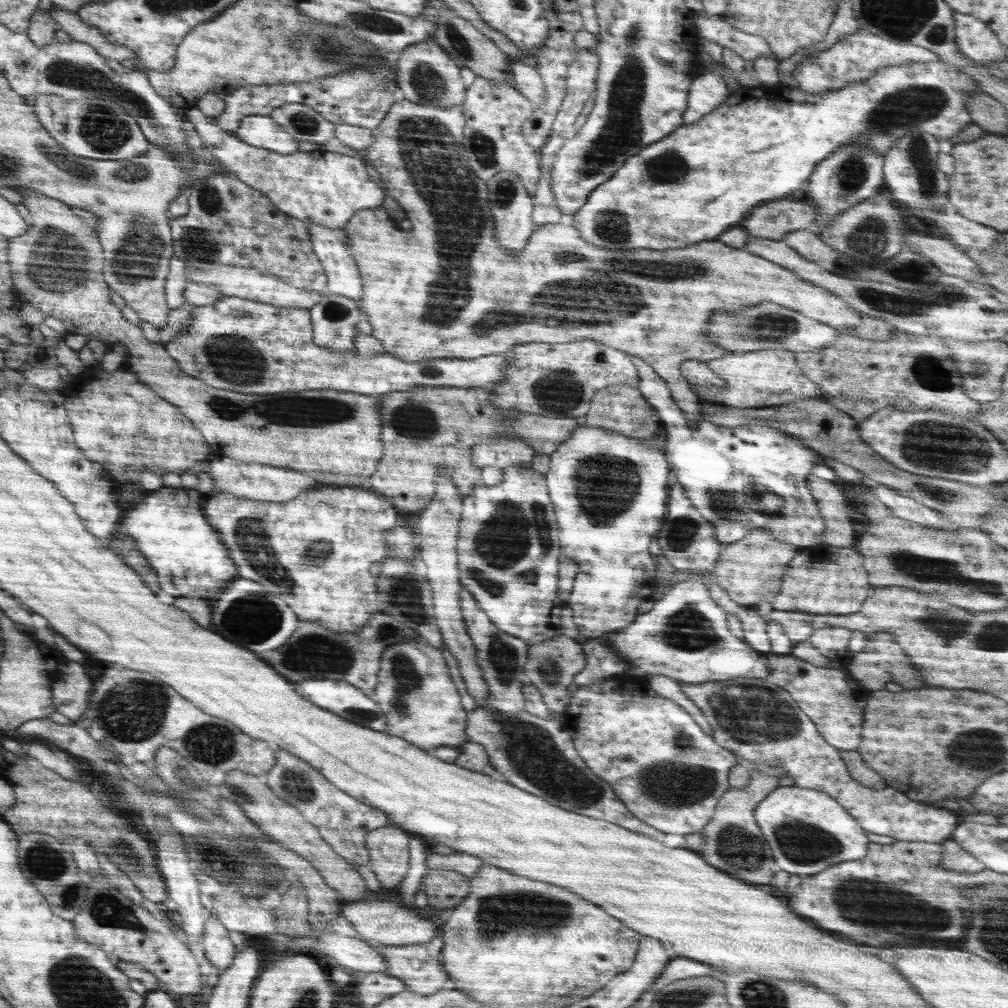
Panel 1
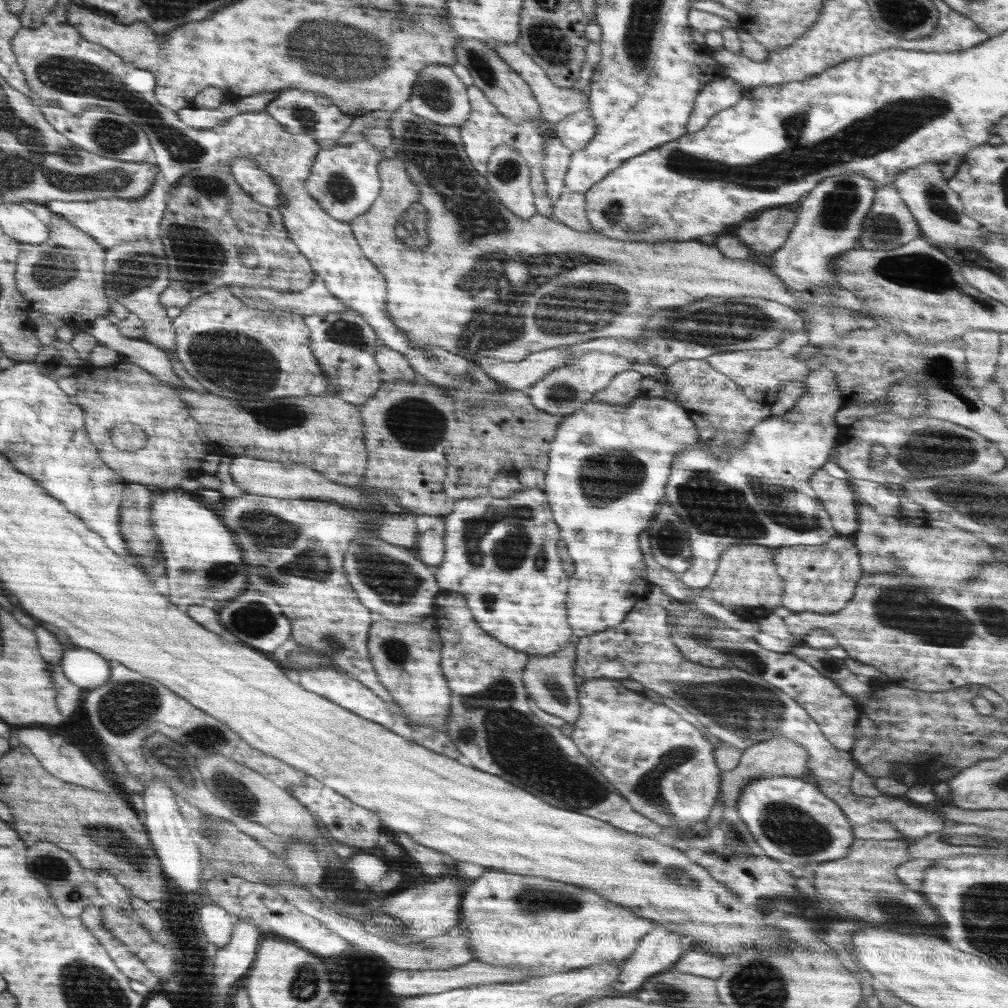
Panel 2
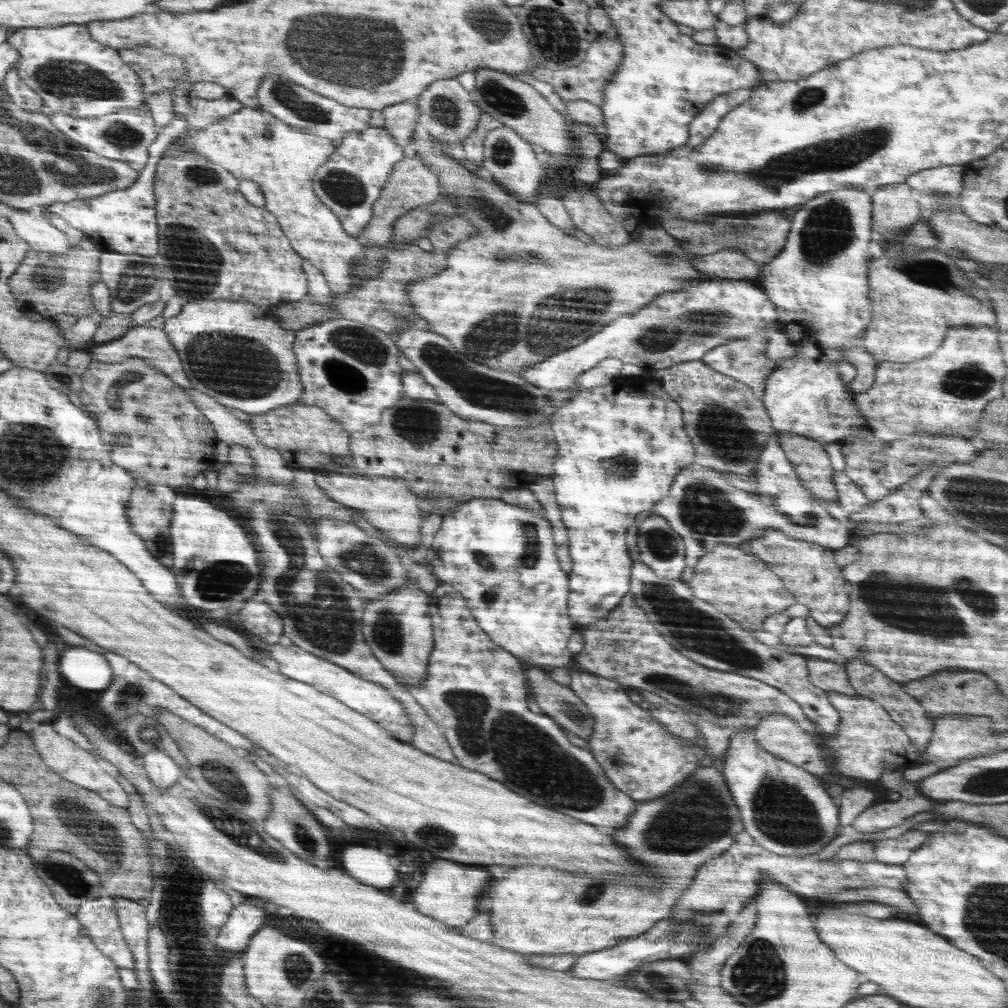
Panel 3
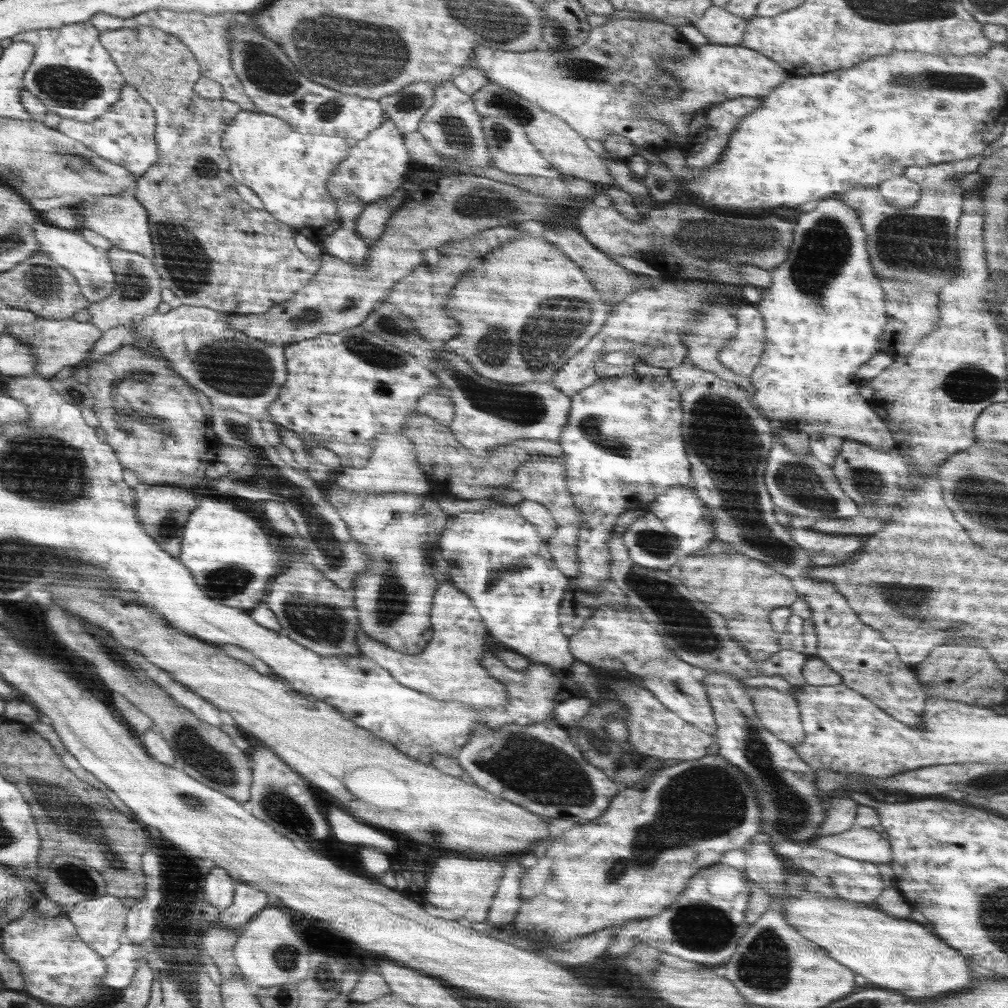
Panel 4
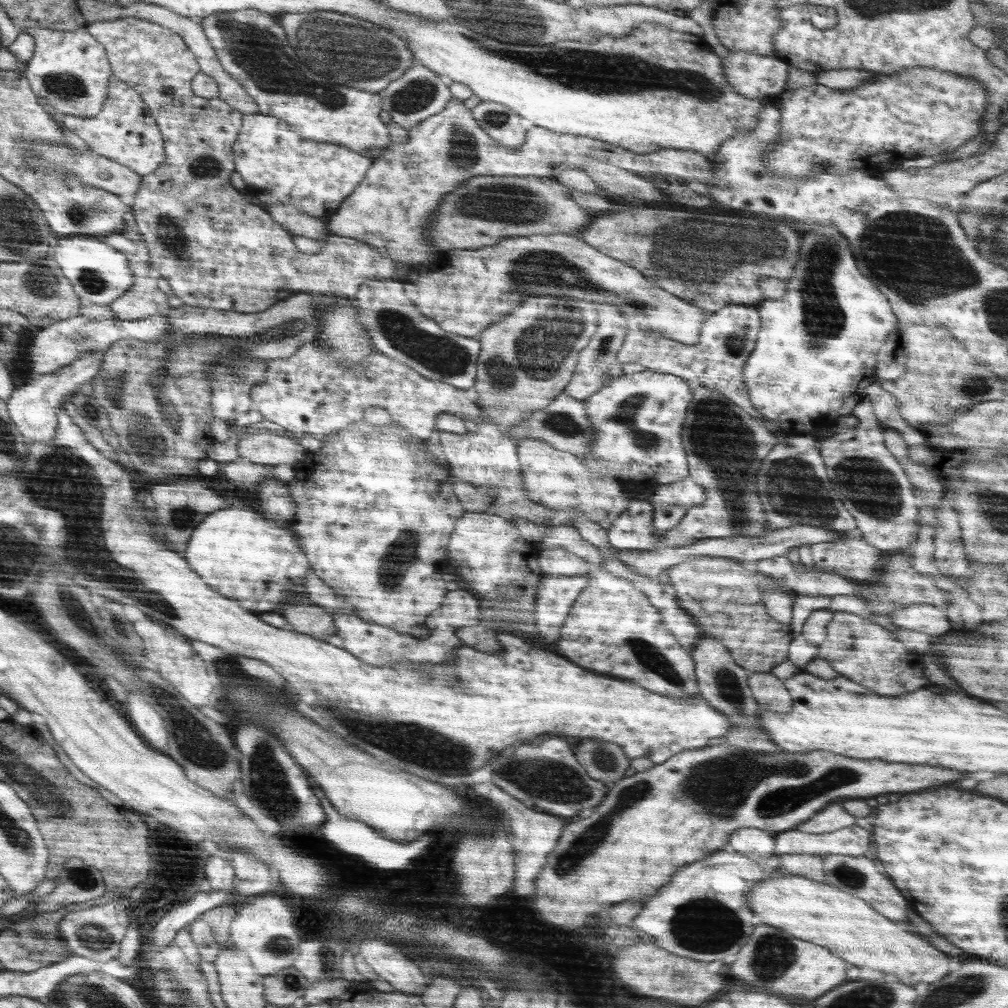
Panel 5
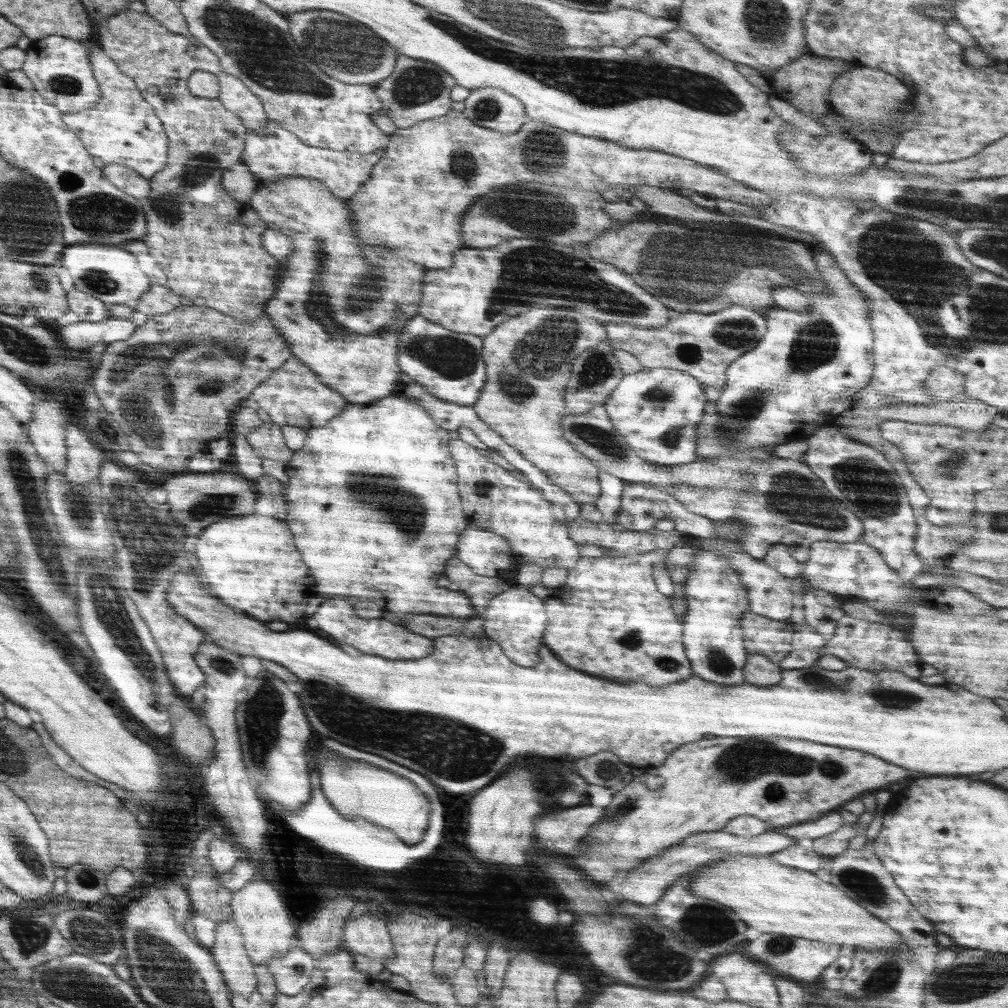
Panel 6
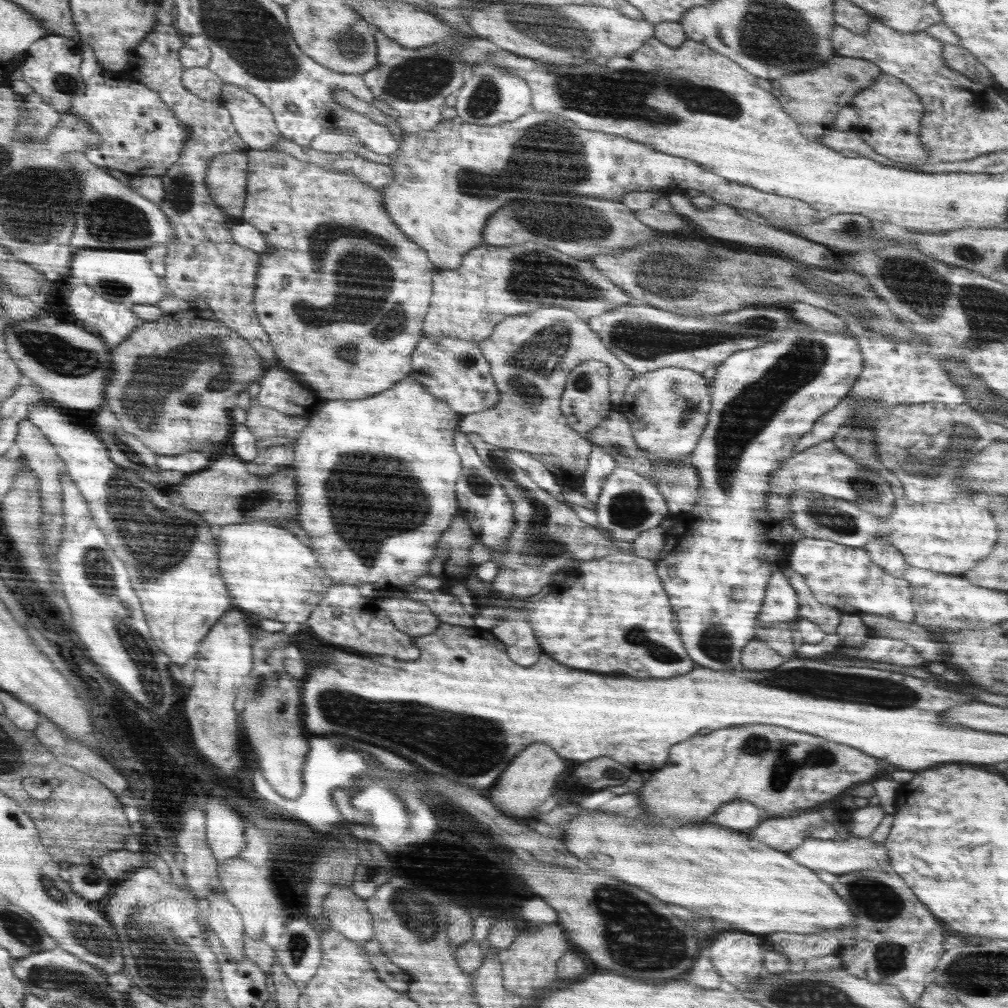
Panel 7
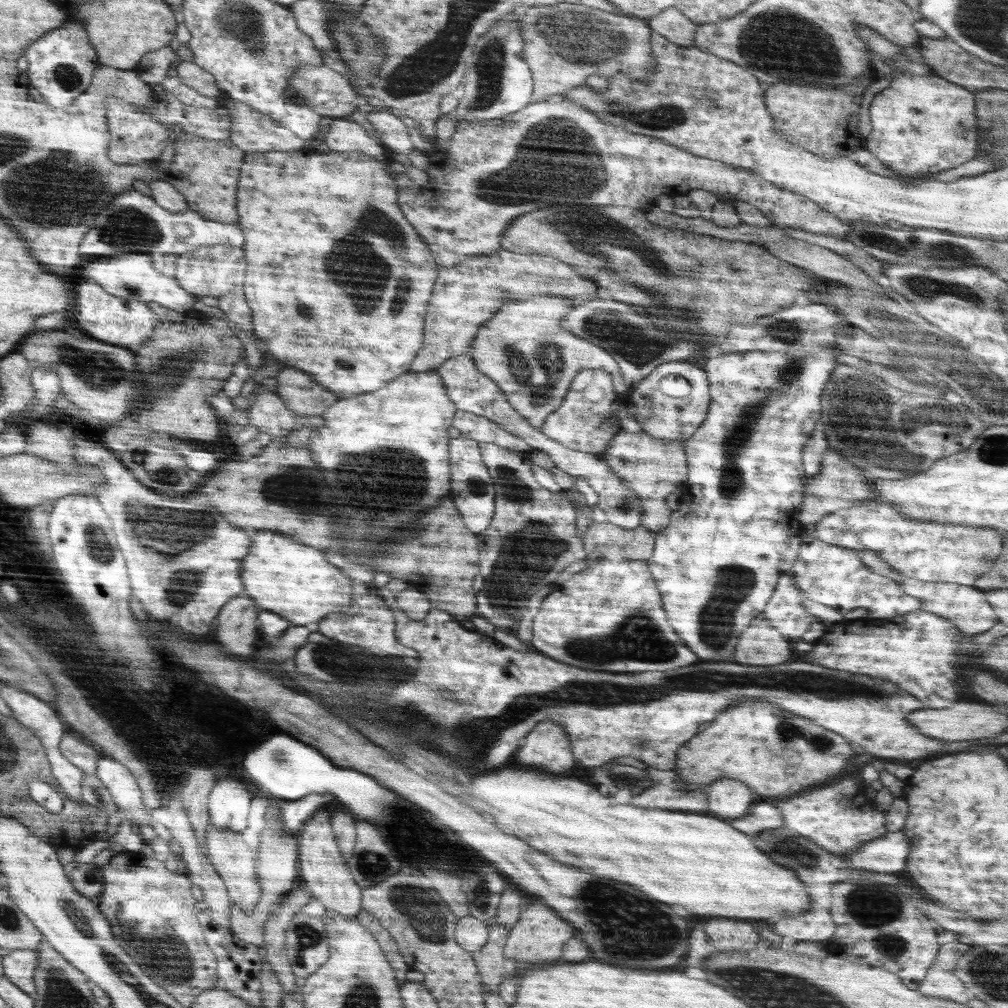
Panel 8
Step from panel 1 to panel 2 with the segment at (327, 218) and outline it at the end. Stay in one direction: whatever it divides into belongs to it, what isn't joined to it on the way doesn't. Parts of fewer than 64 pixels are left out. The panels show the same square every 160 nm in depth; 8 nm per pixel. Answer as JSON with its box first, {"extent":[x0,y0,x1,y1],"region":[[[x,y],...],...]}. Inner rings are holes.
{"extent":[230,139,387,223],"region":[[[366,139],[350,144],[336,145],[334,148],[322,149],[314,160],[314,166],[304,187],[308,193],[321,204],[331,217],[349,223],[358,215],[364,214],[378,198],[381,180],[378,165],[386,160],[387,152],[376,149]],[[234,159],[230,163],[231,173],[237,183],[260,204],[278,208],[281,205],[281,190],[271,176],[258,168],[256,161]]]}

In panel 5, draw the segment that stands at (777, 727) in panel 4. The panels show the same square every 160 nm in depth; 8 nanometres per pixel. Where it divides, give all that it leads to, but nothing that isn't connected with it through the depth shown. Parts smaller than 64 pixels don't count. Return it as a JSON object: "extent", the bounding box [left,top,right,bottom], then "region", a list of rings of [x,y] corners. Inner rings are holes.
{"extent":[747,673,793,713],"region":[[[749,673],[747,683],[760,709],[785,713],[792,708],[793,698],[784,686],[783,680],[772,673]]]}

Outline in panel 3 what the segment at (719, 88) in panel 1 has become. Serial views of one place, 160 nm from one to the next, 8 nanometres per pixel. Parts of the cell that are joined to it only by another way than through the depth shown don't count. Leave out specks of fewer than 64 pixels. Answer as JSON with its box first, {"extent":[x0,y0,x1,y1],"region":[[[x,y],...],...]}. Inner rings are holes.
{"extent":[685,89,751,148],"region":[[[738,89],[718,95],[712,102],[709,102],[690,123],[689,139],[685,142],[690,148],[695,148],[705,144],[706,139],[716,132],[719,122],[734,110],[746,102],[751,96],[748,89]]]}

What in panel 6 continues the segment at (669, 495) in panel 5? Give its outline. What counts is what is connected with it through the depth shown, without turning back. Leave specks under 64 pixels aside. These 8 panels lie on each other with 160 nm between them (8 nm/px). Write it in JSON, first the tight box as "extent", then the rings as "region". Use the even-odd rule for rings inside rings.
{"extent":[668,455,863,558],"region":[[[770,455],[770,459],[760,462],[764,464],[752,466],[748,470],[754,494],[746,490],[720,488],[718,498],[716,492],[696,492],[695,488],[684,483],[675,484],[668,493],[688,512],[698,516],[714,521],[736,518],[744,522],[748,526],[744,528],[746,534],[742,538],[746,544],[744,550],[754,558],[762,558],[770,544],[780,543],[780,539],[788,533],[795,533],[803,538],[816,538],[816,541],[852,542],[863,537],[862,521],[840,507],[836,497],[801,459],[780,459]]]}

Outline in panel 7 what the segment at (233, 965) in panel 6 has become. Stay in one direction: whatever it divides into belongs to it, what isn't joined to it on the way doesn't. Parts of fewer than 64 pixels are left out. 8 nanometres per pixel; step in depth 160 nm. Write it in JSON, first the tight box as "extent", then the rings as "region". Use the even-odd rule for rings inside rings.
{"extent":[207,893,245,961],"region":[[[210,893],[207,896],[209,911],[207,924],[217,934],[220,942],[237,961],[245,959],[245,927],[239,910],[226,894]]]}

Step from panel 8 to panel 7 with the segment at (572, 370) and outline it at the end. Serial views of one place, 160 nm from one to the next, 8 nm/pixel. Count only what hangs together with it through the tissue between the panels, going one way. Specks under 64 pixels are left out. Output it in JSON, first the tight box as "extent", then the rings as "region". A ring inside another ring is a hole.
{"extent":[458,306,636,489],"region":[[[539,306],[529,313],[508,316],[502,324],[497,324],[494,332],[478,343],[484,358],[489,362],[491,375],[499,392],[498,404],[482,412],[460,415],[458,431],[466,434],[477,434],[484,442],[503,449],[530,453],[539,461],[562,485],[580,489],[583,474],[589,463],[592,444],[567,425],[561,411],[561,396],[569,372],[585,360],[599,360],[611,368],[610,398],[613,405],[619,404],[630,381],[636,376],[615,354],[604,346],[595,332],[588,328],[588,323],[576,316],[572,310],[558,306]]]}

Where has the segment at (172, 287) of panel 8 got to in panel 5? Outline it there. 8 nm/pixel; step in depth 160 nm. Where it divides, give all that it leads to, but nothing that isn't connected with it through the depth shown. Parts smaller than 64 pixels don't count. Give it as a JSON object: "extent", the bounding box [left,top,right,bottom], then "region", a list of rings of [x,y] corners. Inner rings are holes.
{"extent":[50,236,134,304],"region":[[[86,236],[60,238],[58,246],[52,244],[52,248],[56,248],[56,254],[50,254],[50,256],[62,268],[63,275],[73,281],[78,296],[81,296],[88,304],[110,304],[134,284],[134,276],[128,266],[126,254],[114,250],[110,245],[102,244],[96,238],[86,238]]]}

